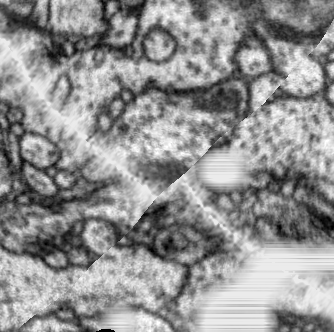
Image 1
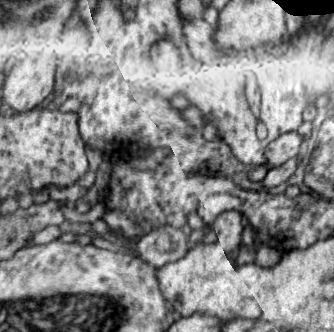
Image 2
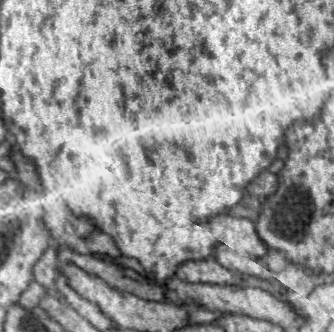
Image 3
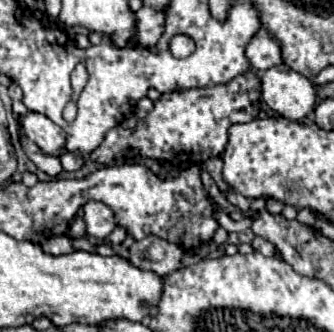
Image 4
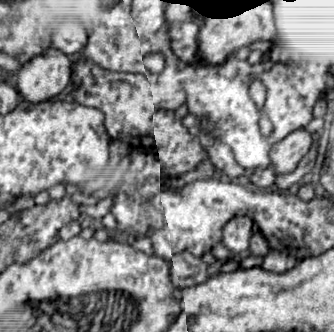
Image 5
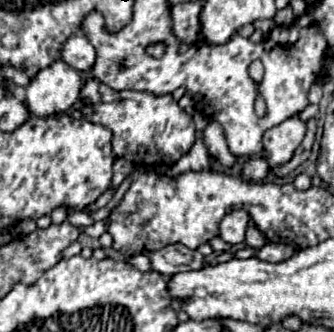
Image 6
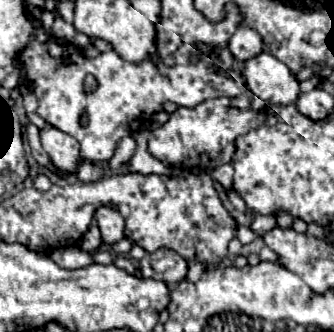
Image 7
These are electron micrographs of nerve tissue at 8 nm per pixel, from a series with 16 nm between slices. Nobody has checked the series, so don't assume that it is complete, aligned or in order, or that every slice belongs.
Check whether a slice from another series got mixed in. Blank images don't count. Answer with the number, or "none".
3

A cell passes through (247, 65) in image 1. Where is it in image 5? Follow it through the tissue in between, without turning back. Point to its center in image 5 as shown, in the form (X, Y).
(69, 38)

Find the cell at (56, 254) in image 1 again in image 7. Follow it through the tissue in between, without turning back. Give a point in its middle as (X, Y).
(73, 259)

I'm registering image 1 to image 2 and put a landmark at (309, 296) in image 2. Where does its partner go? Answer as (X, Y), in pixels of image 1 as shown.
(20, 299)

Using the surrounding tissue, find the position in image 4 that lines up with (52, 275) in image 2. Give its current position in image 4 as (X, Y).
(255, 289)

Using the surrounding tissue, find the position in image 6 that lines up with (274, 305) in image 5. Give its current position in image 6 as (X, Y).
(271, 290)

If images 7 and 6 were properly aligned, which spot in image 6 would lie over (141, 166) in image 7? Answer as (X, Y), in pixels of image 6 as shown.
(200, 161)

